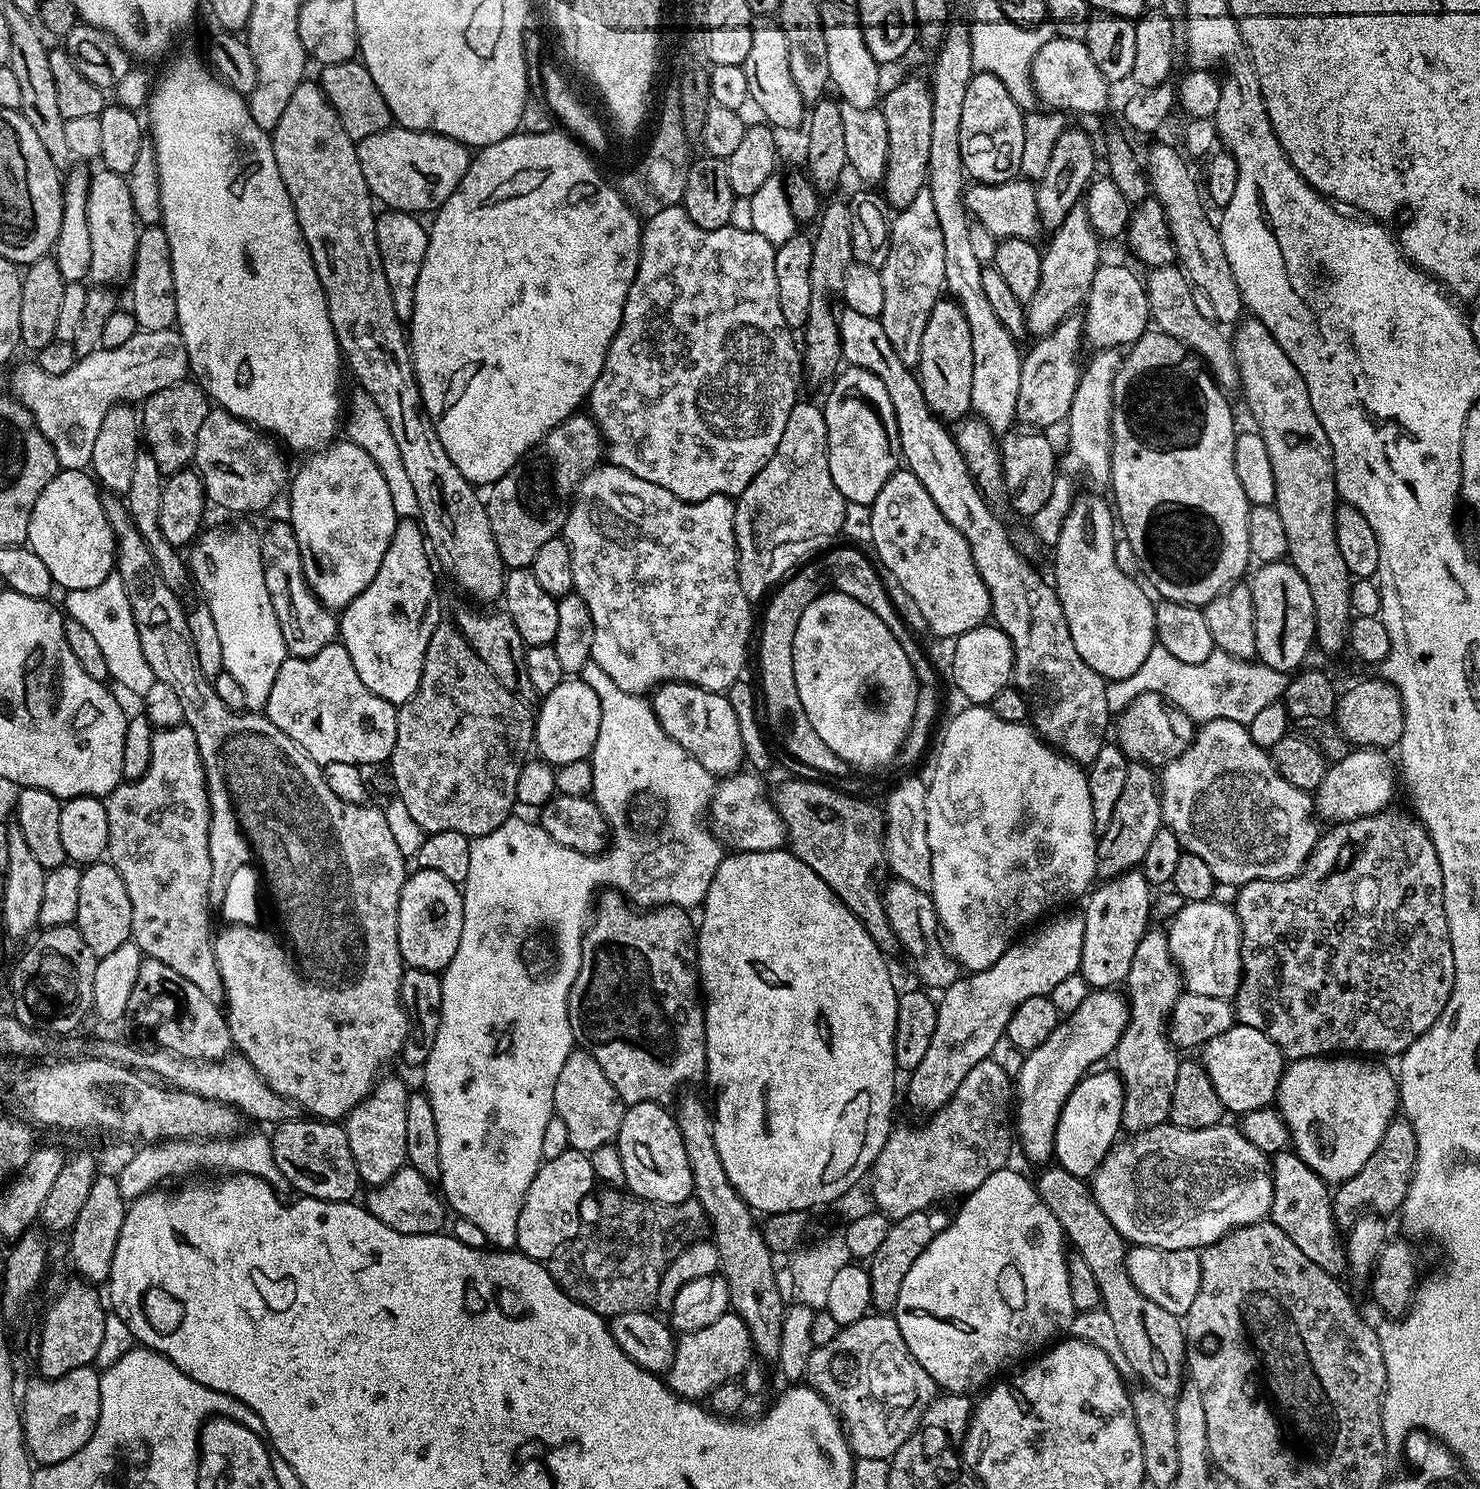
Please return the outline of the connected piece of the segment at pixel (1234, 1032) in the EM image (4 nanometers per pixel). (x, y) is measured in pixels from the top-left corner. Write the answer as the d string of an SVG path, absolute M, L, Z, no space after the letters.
M1237 1022L1230 1030L1226 1030L1226 1034L1218 1034L1218 1038L1204 1045L1202 1063L1225 1109L1229 1113L1243 1114L1269 1107L1275 1101L1286 1067L1286 1057L1277 1044L1262 1034L1262 1030L1254 1030L1254 1026Z

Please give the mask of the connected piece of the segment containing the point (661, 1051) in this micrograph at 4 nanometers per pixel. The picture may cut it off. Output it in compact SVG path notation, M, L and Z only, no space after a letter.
M604 890L599 893L594 915L584 929L582 962L568 995L572 1039L602 1066L602 1074L610 1078L610 1086L618 1090L625 1105L638 1102L667 1105L683 1084L705 1079L708 1063L704 1005L700 972L696 968L698 924L692 915L679 904L661 904L659 908L641 910L620 893Z

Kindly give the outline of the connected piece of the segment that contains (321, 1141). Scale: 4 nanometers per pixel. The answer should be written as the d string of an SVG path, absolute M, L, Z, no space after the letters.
M295 1118L277 1123L270 1132L274 1162L278 1162L278 1170L287 1178L293 1189L297 1188L300 1196L313 1196L319 1200L330 1202L348 1202L356 1191L362 1188L358 1166L354 1162L354 1154L350 1154L350 1142L346 1138L343 1127L330 1120L315 1118Z

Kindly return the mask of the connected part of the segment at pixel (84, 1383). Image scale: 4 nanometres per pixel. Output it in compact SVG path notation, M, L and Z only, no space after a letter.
M92 1366L80 1367L58 1379L36 1379L22 1396L21 1416L29 1455L40 1466L54 1465L77 1453L91 1438L101 1416L99 1371Z

